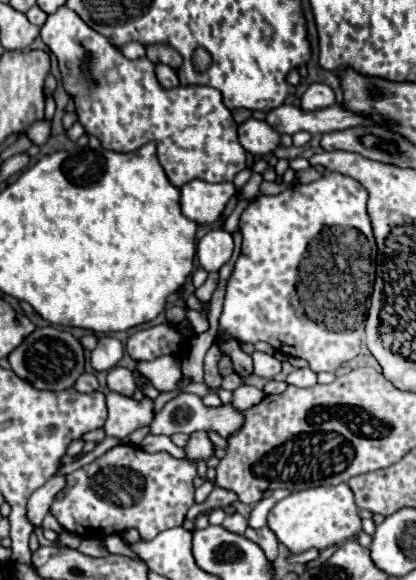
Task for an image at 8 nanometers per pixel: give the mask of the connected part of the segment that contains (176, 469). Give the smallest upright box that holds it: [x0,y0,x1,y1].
[52,431,214,541]

